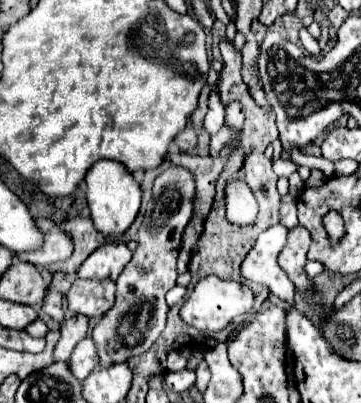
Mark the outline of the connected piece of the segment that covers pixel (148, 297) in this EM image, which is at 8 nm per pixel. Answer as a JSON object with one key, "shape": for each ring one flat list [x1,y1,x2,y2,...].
{"shape":[[168,166,154,180,148,212,138,230,138,246,132,260,124,266,122,274,116,280,116,302,92,330,92,340,96,342,102,368,126,362,130,356,146,352,164,330,168,312,164,296,176,284,178,248,184,226,192,216,192,198,194,180,192,174,182,166]]}

